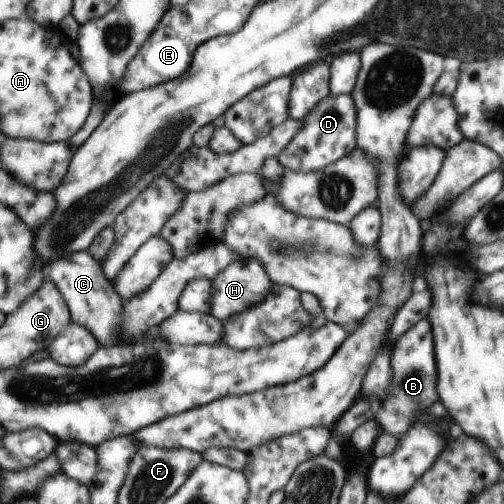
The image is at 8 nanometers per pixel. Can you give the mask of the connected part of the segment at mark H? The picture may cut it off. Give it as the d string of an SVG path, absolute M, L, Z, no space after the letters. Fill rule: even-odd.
M237 259L211 282L211 308L209 314L218 321L245 311L252 305L259 304L269 292L272 282L264 269L256 260Z

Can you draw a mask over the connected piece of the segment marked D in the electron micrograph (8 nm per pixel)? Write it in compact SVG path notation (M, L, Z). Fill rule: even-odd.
M351 95L326 96L301 119L301 128L277 160L282 167L305 172L320 171L349 156L356 149L356 108Z

